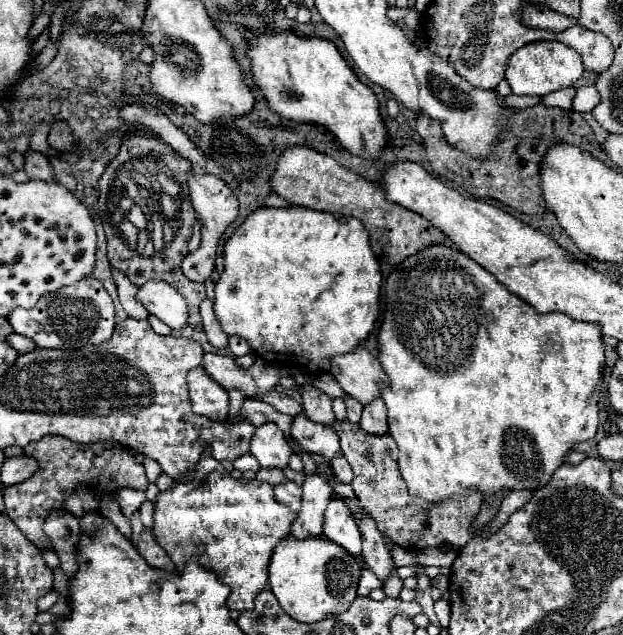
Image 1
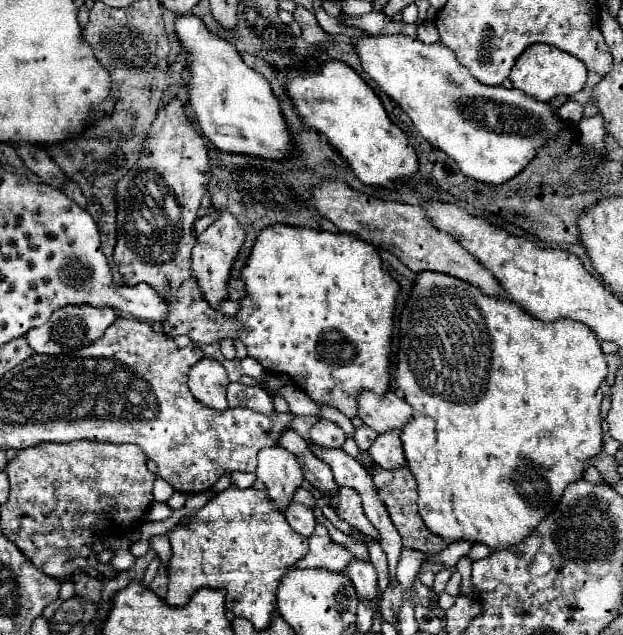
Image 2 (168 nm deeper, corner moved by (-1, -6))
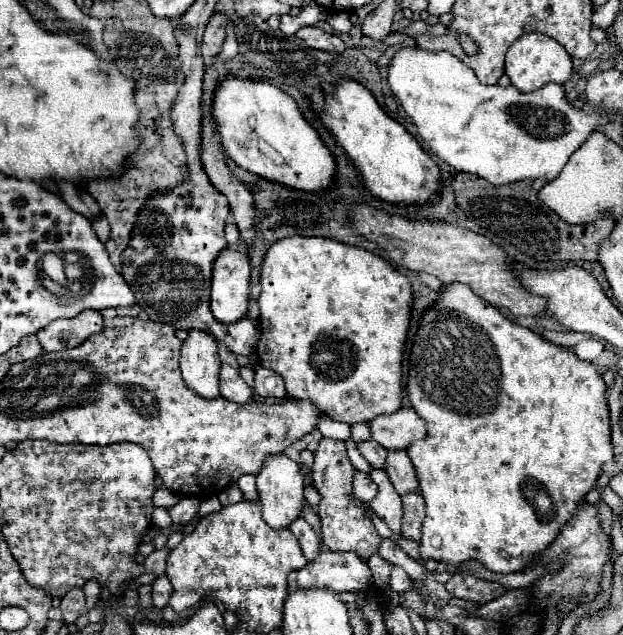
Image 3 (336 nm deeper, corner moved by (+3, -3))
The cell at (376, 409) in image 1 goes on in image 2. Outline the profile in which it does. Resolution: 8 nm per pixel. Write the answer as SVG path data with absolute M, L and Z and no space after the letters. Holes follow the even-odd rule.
M384 432L382 436L376 436L368 452L374 458L374 462L378 462L382 468L396 468L406 464L400 432Z

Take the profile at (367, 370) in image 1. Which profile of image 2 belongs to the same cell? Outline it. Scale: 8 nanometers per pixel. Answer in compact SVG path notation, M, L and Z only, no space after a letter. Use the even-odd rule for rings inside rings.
M362 390L358 394L358 416L374 432L382 434L392 428L402 428L414 416L414 410L392 390L382 396Z

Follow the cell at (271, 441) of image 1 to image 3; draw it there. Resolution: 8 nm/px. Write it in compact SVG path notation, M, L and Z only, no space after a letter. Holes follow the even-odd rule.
M272 455L266 459L262 471L256 477L256 483L258 483L258 497L262 503L264 521L272 529L278 529L278 531L288 529L290 523L300 517L302 501L304 501L304 477L298 463L294 463L286 455Z

